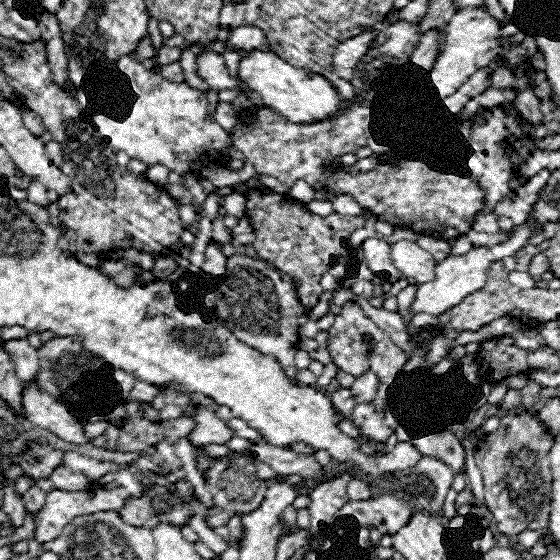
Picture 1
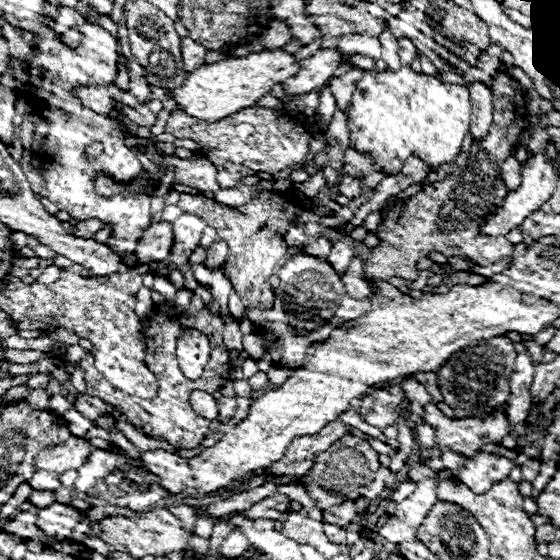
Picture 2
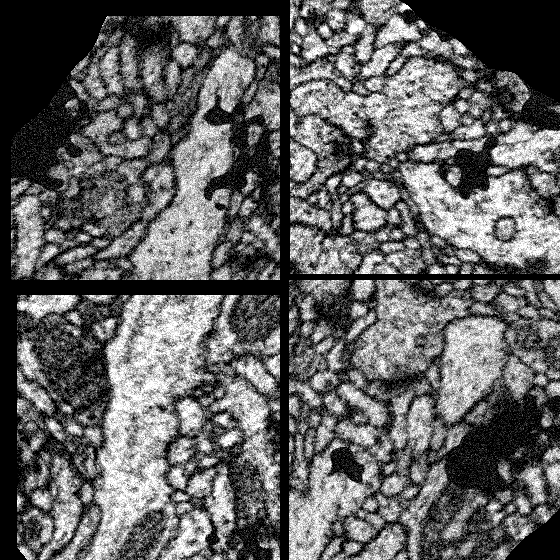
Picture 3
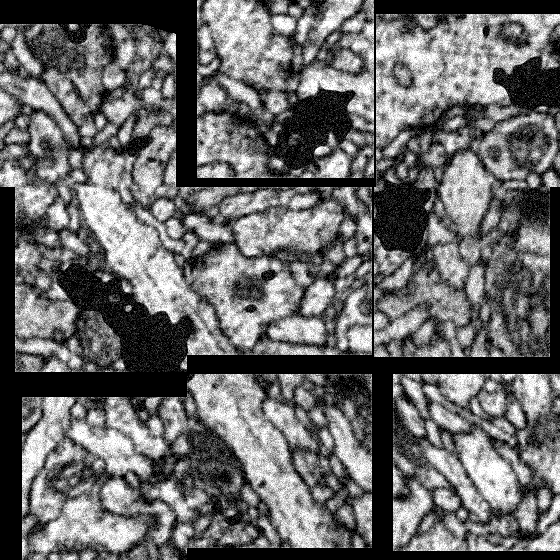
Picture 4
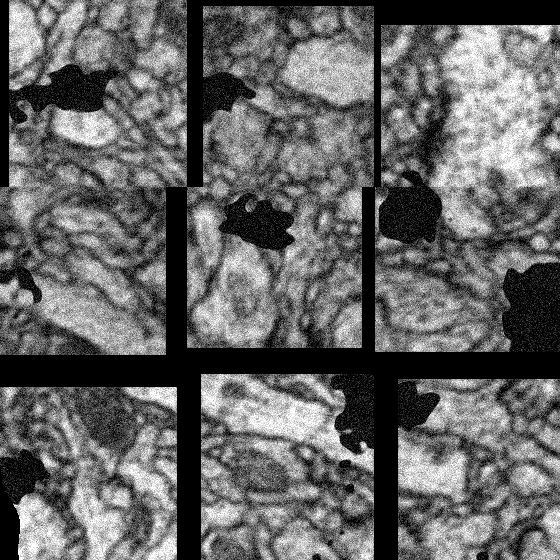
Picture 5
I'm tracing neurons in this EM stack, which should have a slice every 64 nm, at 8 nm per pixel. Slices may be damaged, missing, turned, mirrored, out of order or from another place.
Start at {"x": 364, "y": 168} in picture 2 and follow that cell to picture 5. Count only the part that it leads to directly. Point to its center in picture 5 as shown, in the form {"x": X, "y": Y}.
{"x": 167, "y": 139}

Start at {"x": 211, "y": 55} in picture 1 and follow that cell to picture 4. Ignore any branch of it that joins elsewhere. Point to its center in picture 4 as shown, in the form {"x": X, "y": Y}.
{"x": 447, "y": 258}

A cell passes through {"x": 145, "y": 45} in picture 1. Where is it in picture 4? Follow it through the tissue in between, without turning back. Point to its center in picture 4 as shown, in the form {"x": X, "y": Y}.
{"x": 494, "y": 405}

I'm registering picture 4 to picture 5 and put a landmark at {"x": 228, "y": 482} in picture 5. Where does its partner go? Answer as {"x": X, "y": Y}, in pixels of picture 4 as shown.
{"x": 90, "y": 366}

